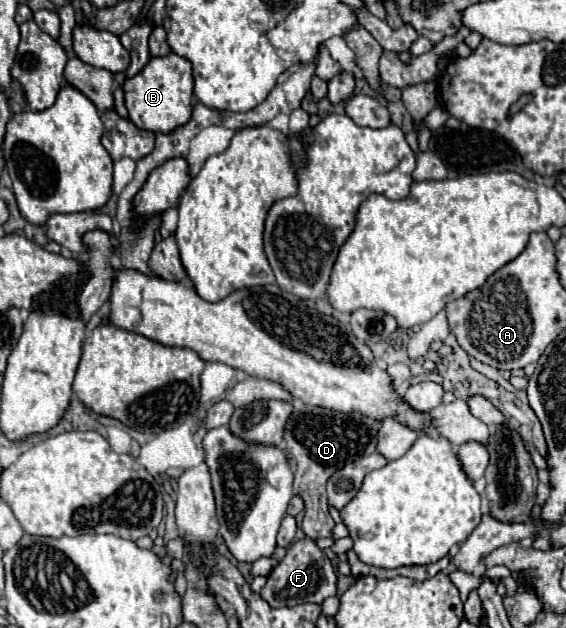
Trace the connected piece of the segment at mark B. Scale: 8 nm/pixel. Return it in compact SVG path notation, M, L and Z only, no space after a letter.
M173 52L163 58L151 58L149 64L135 78L127 78L123 82L125 104L129 110L131 122L141 130L163 132L163 134L175 132L179 126L191 120L193 86L195 86L195 80L193 80L189 60Z

